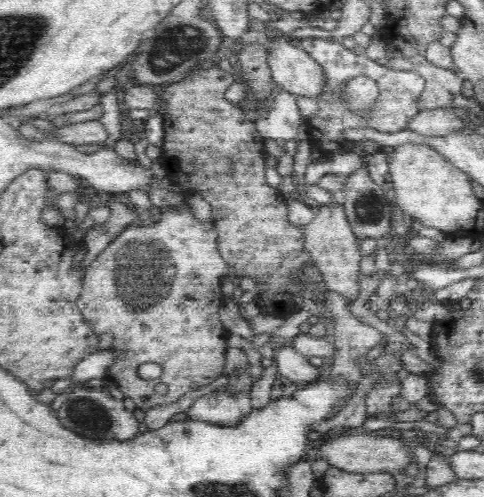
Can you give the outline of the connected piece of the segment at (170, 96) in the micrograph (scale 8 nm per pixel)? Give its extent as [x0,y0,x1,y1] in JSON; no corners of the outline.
[159,66,318,320]

